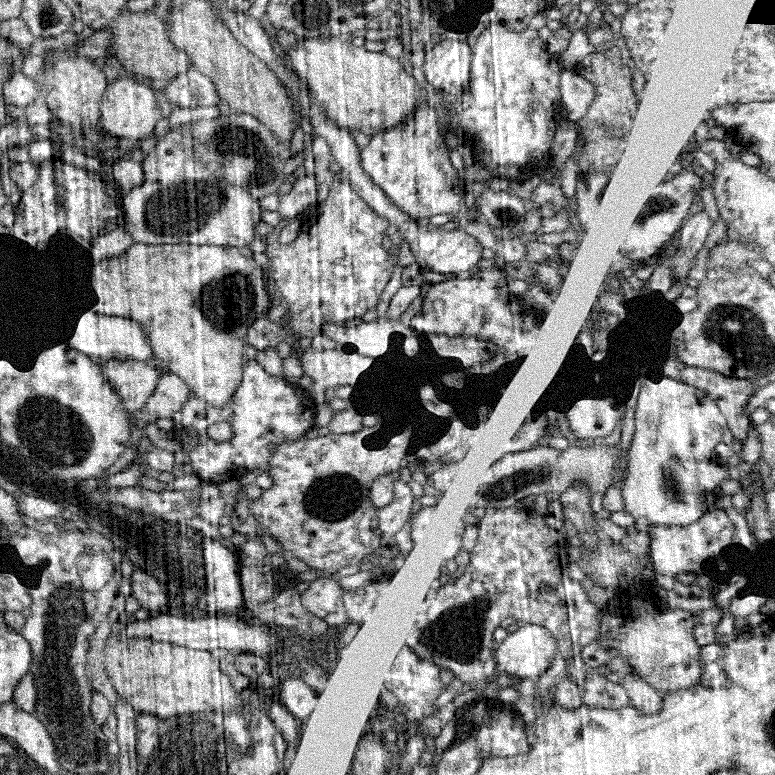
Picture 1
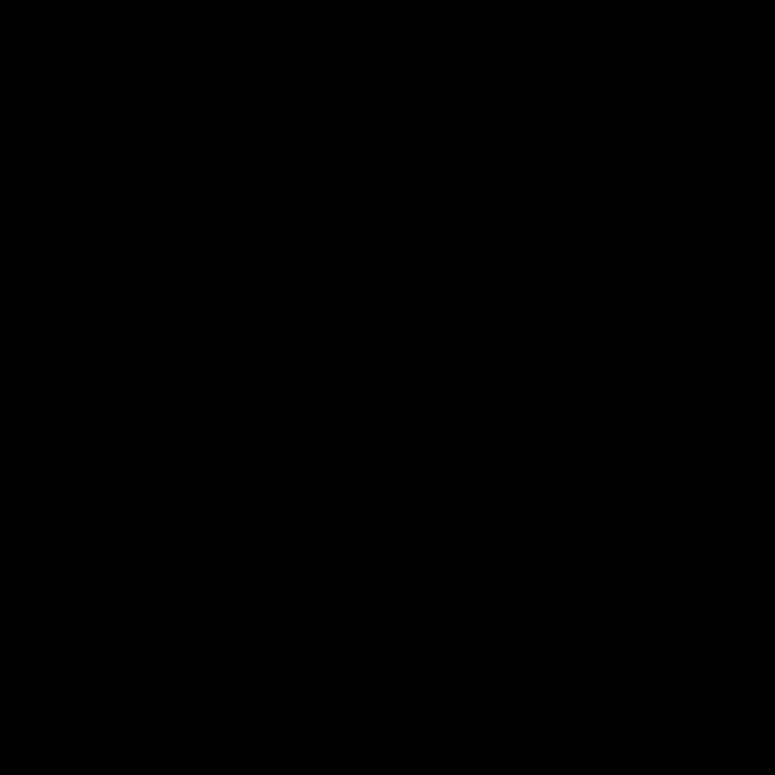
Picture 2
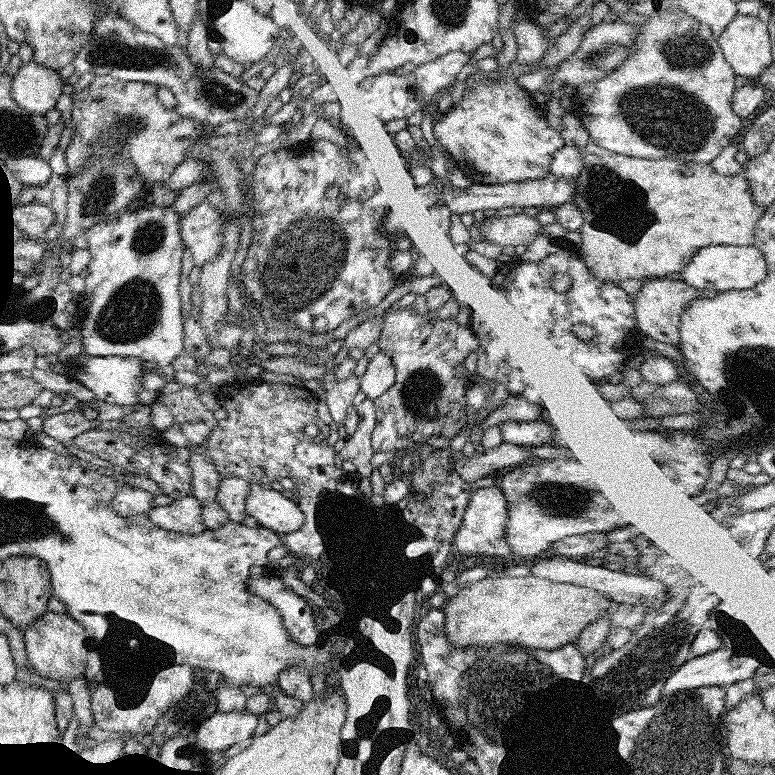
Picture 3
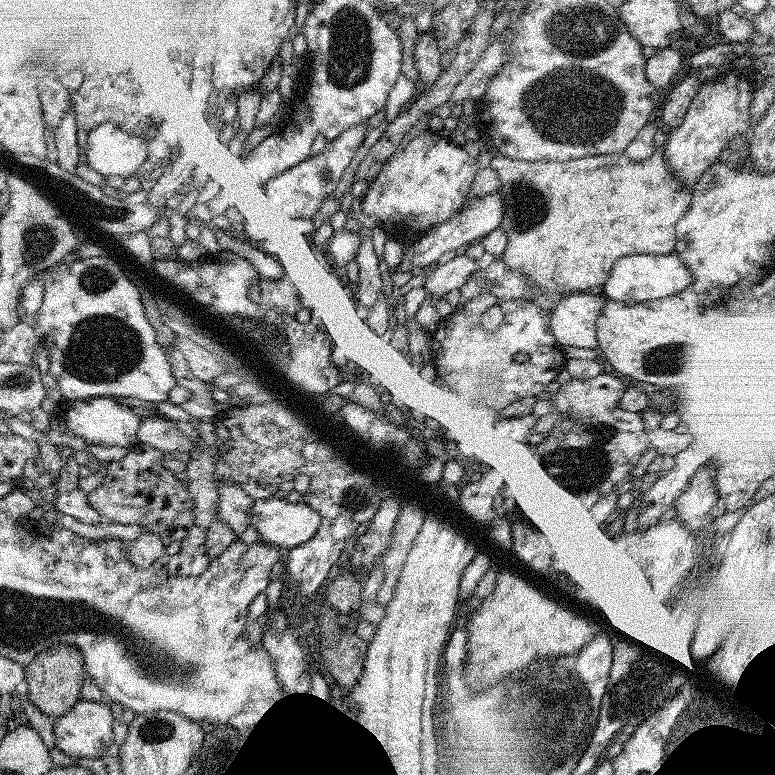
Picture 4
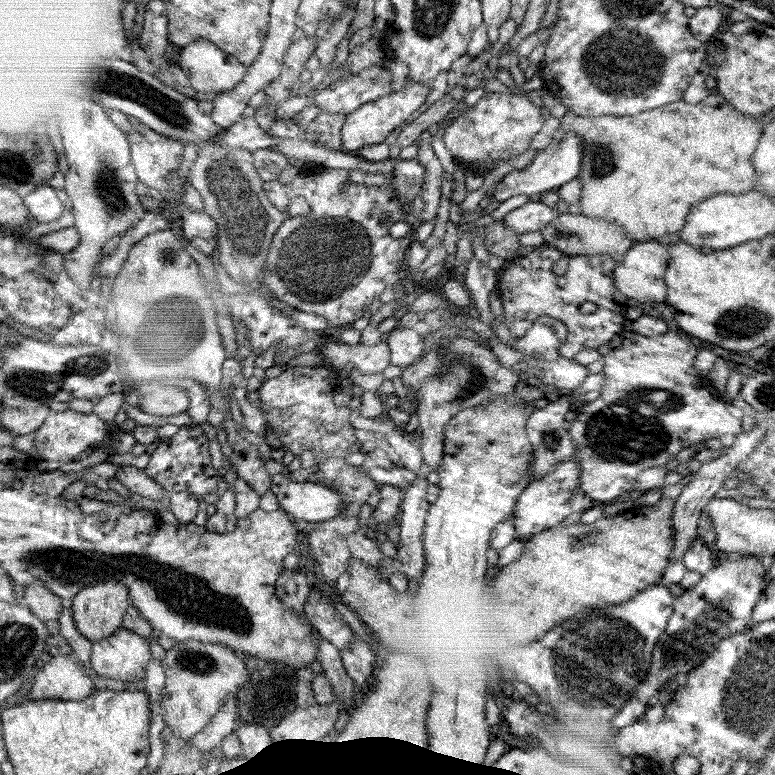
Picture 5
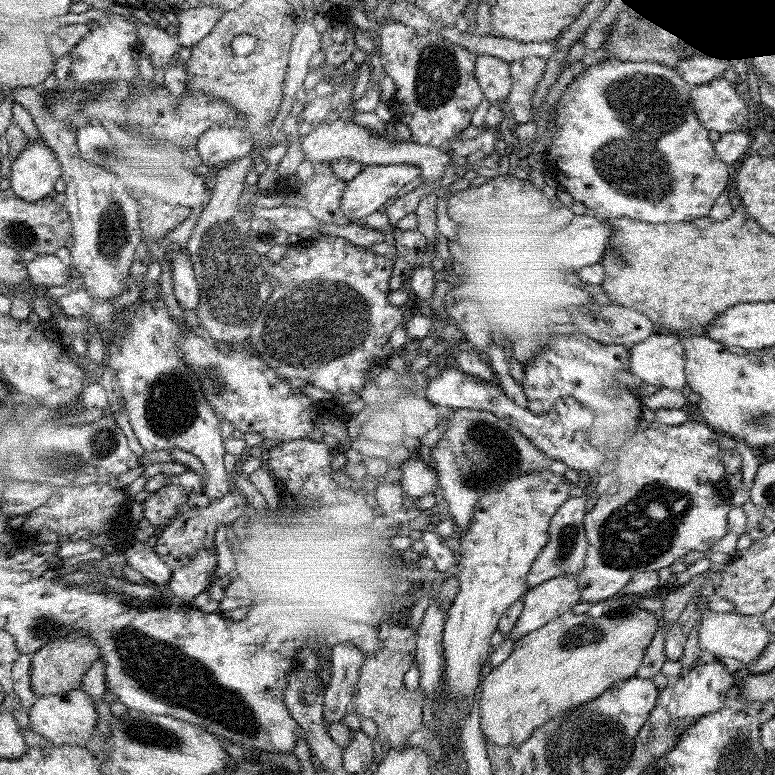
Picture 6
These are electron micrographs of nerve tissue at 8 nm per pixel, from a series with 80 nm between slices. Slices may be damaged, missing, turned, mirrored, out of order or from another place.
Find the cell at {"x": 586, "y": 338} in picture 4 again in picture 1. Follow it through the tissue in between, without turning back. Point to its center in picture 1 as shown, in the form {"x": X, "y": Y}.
{"x": 133, "y": 380}

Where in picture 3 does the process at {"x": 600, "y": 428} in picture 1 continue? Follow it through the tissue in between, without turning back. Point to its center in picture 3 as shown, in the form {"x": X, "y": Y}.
{"x": 201, "y": 228}

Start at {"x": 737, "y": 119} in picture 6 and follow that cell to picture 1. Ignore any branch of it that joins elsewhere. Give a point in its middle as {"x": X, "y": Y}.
{"x": 129, "y": 110}

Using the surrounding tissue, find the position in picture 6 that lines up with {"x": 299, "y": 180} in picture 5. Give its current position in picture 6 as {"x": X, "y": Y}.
{"x": 293, "y": 250}

